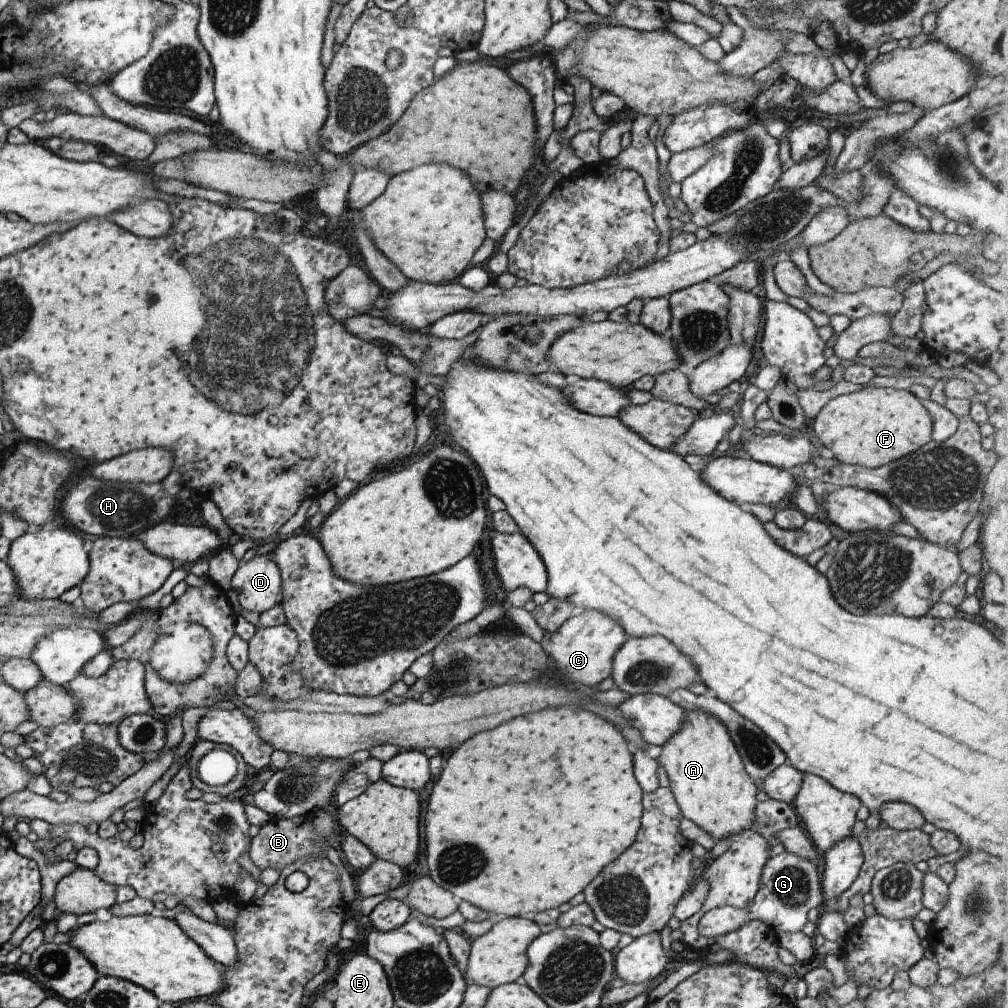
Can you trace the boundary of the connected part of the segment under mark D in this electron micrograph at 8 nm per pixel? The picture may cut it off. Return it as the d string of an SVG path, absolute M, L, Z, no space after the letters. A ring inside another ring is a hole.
M255 555L239 566L231 580L242 609L253 610L261 615L281 602L283 597L281 566L270 555Z

